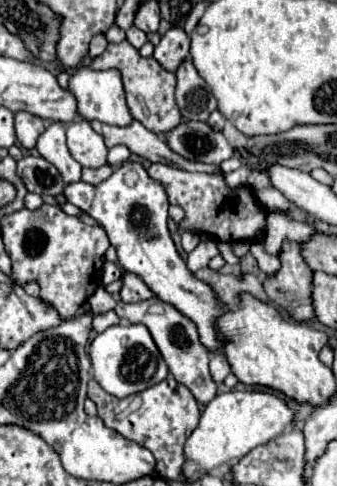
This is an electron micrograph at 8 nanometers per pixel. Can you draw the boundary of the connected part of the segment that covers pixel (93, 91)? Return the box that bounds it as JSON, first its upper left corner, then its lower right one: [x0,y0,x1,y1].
[69,65,131,127]

